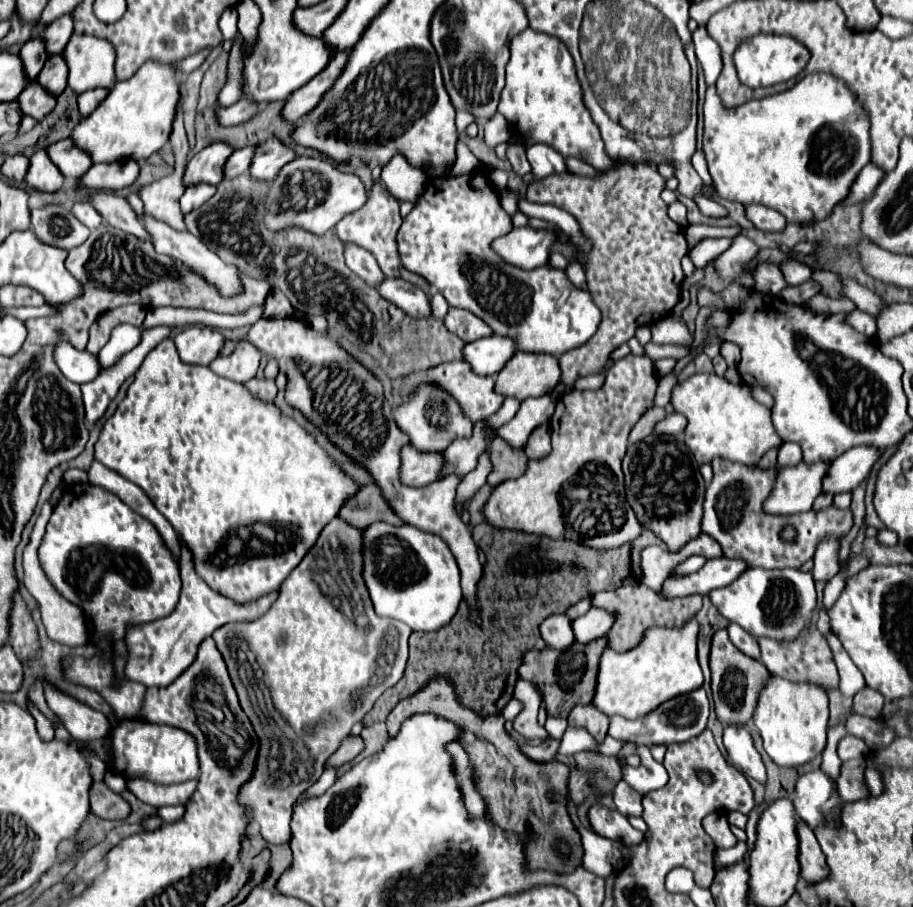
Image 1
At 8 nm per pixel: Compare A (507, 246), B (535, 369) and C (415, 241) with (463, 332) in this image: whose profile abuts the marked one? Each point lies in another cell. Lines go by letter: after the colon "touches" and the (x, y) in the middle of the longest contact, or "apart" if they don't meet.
A: apart
B: apart
C: touches (475, 315)

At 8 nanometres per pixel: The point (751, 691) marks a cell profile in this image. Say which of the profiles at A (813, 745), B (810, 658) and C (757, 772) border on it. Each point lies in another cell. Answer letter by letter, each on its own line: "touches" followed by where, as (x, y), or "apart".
A: touches (758, 697)
B: touches (765, 666)
C: touches (735, 724)

